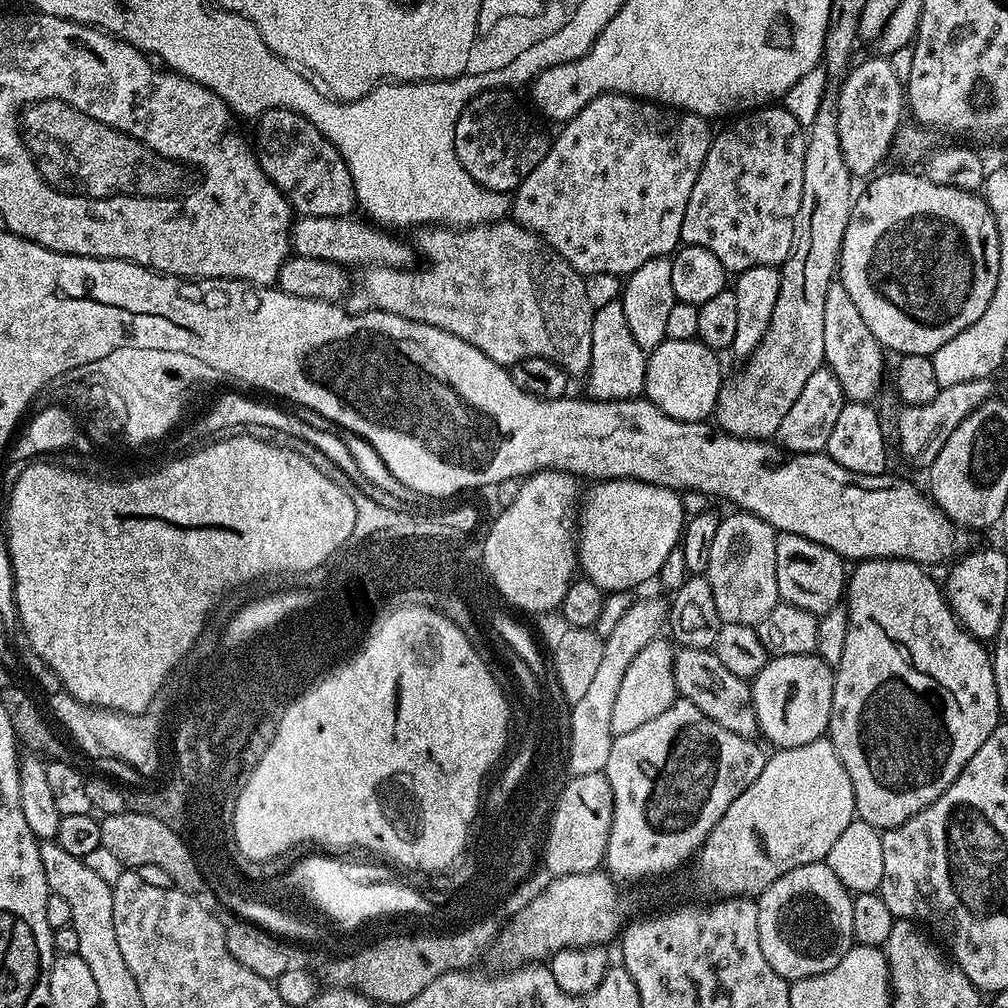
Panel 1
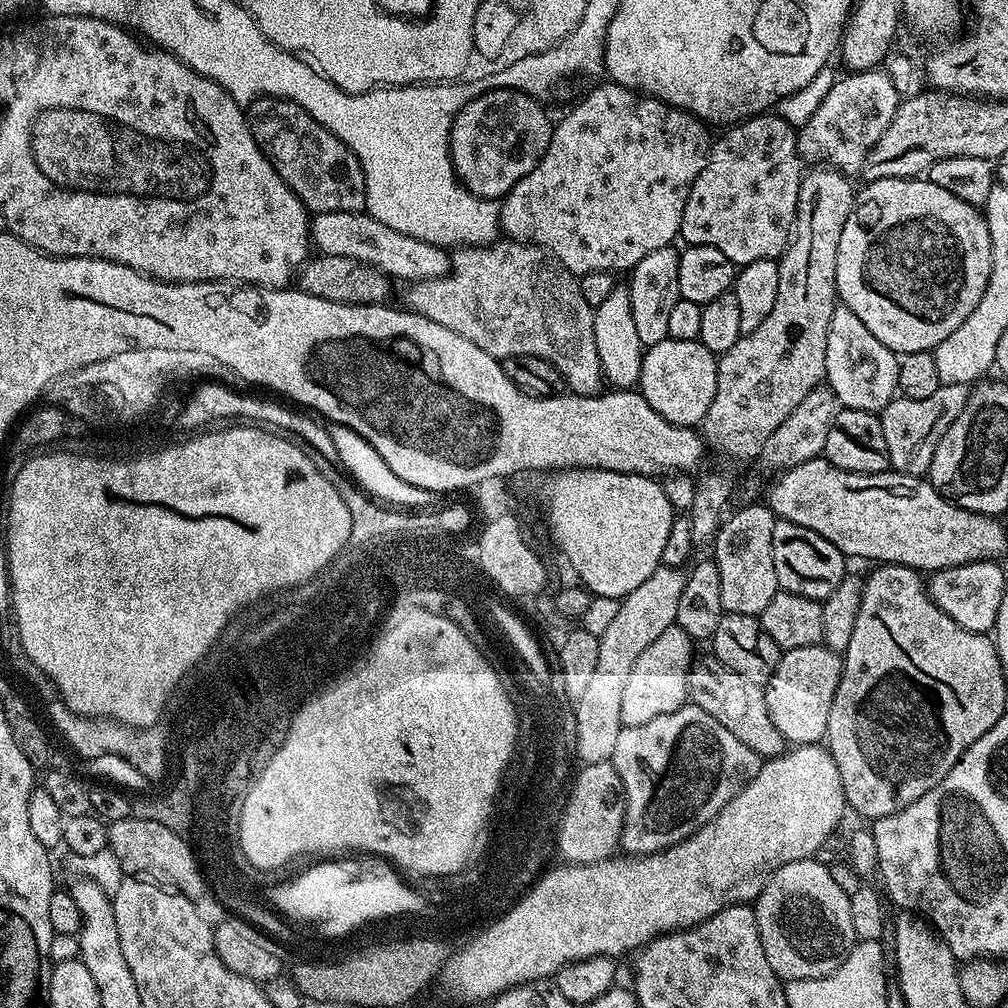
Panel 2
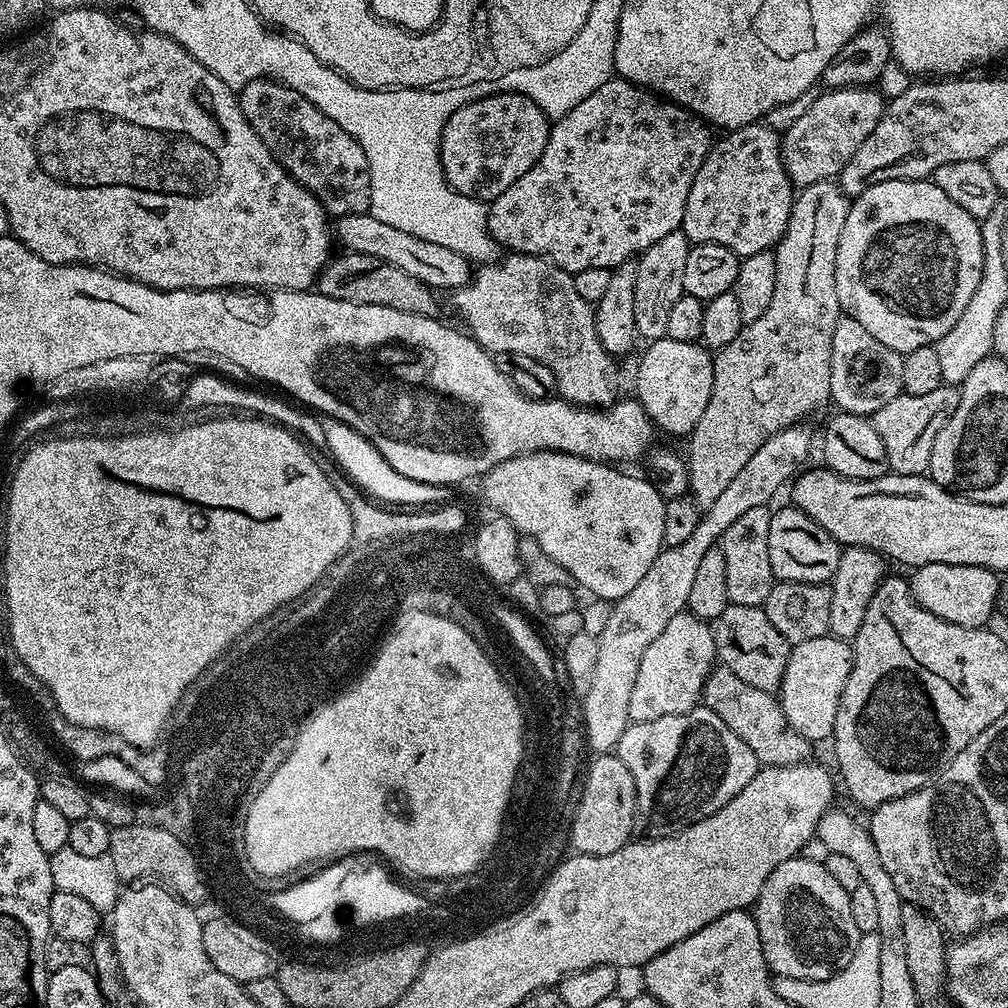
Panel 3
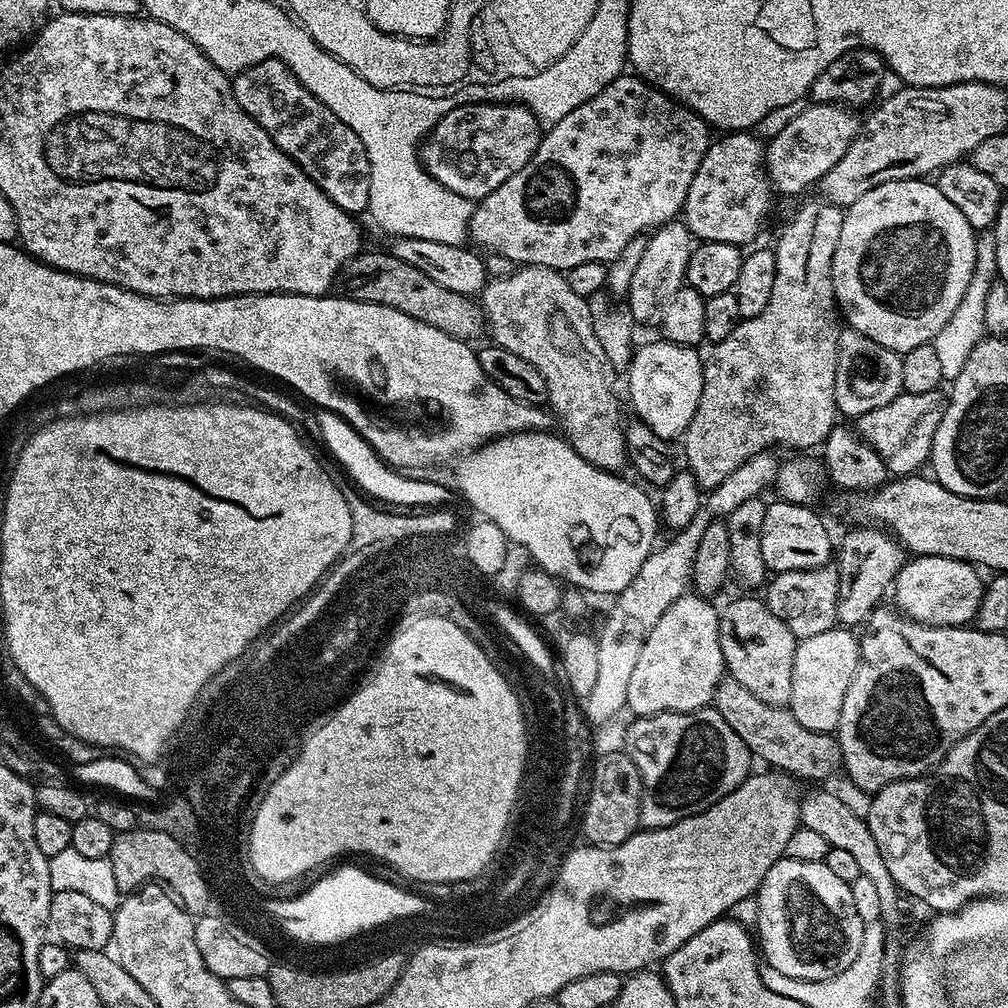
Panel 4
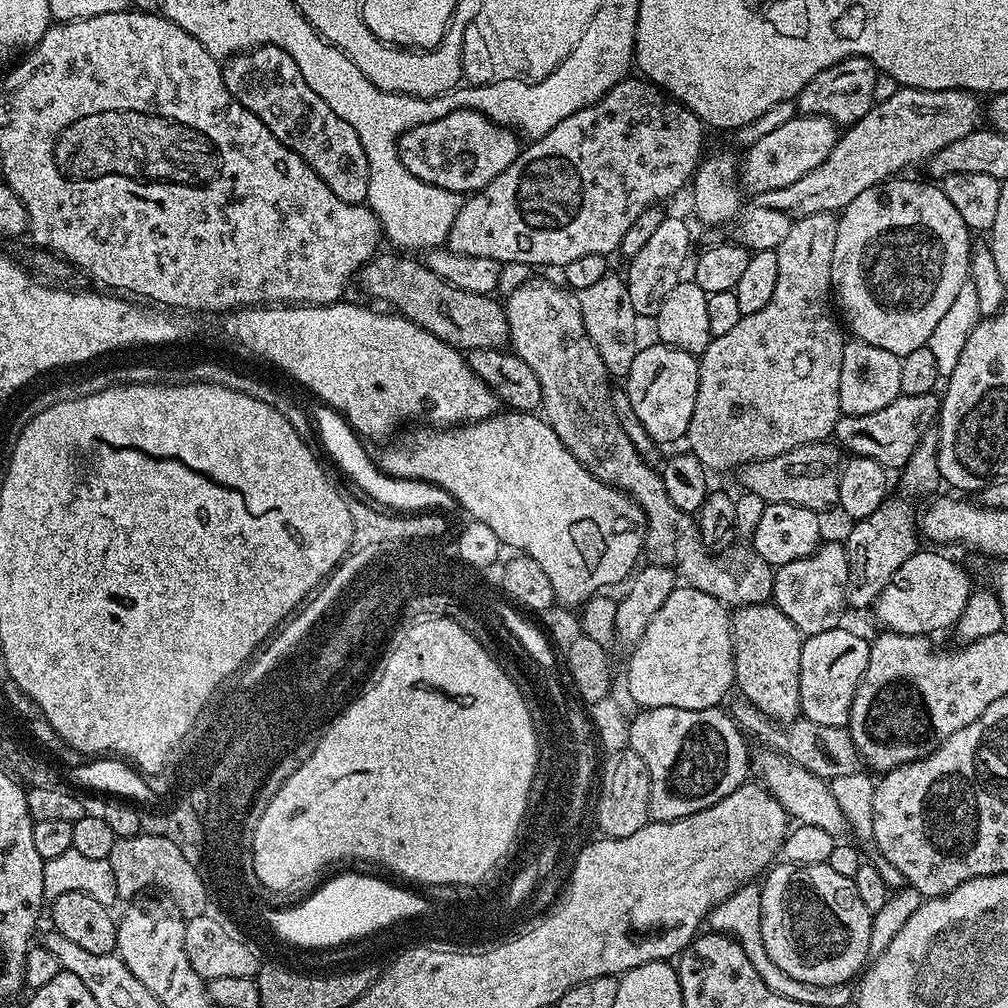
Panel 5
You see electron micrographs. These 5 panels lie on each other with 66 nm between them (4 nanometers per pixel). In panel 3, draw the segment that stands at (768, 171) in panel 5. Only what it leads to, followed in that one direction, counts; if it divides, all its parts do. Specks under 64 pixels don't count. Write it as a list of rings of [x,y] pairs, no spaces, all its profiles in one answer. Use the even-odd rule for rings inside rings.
[[[872,86],[824,90],[809,108],[807,105],[801,111],[798,122],[782,133],[780,153],[793,185],[803,186],[839,177],[846,162],[854,158],[854,150],[870,138],[870,130],[874,130],[882,118],[886,100],[875,90]]]

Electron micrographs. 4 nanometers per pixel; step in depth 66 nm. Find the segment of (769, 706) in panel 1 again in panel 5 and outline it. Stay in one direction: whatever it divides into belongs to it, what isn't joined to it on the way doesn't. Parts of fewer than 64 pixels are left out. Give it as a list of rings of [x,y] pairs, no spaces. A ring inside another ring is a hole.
[[[847,626],[826,630],[826,634],[814,634],[804,640],[798,674],[800,716],[803,719],[822,722],[822,726],[843,728],[847,725],[854,694],[862,682],[862,674],[870,658],[868,645],[867,639],[863,640]]]

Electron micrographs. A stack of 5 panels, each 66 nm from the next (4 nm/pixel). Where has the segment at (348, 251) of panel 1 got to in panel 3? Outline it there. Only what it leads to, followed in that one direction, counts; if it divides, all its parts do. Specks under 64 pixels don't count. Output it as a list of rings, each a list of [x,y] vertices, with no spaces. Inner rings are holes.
[[[350,214],[339,217],[334,224],[334,236],[337,241],[340,239],[341,249],[358,254],[370,254],[370,258],[379,260],[382,264],[398,266],[398,270],[418,278],[426,287],[433,290],[461,288],[474,275],[473,265],[459,252],[406,234],[397,227],[386,226],[371,214]]]

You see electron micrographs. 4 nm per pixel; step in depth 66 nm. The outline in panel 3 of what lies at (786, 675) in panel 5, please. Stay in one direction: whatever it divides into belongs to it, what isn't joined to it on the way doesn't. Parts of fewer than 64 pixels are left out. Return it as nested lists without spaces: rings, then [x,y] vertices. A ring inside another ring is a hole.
[[[729,603],[711,625],[711,630],[716,643],[716,659],[723,667],[738,674],[742,682],[758,686],[758,690],[775,693],[779,689],[786,670],[790,645],[786,638],[782,638],[782,634],[778,634],[778,630],[774,630],[763,607]]]

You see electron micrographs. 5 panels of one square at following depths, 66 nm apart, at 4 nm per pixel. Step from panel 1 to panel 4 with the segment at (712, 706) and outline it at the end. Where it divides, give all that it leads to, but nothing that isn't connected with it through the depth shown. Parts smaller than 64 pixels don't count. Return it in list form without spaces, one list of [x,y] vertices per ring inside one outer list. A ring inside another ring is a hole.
[[[725,675],[717,686],[714,707],[718,714],[722,714],[722,718],[726,718],[726,726],[730,726],[730,730],[734,730],[734,734],[742,738],[753,757],[757,761],[765,760],[772,767],[769,769],[789,772],[784,773],[789,777],[824,780],[835,768],[841,767],[840,745],[835,735],[806,730],[806,726],[802,726],[802,722],[794,718],[791,708],[779,708],[762,702],[762,698],[750,694],[750,690],[746,690],[746,686],[742,686],[742,682],[738,682],[733,676]]]

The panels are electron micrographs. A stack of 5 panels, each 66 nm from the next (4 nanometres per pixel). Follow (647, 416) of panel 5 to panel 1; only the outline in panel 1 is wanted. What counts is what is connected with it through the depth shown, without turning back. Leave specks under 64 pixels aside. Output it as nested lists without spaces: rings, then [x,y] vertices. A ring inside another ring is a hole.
[[[698,338],[695,340],[664,339],[657,348],[647,353],[644,396],[662,414],[678,418],[678,422],[704,422],[716,411],[718,394],[722,383],[720,360],[713,349]]]

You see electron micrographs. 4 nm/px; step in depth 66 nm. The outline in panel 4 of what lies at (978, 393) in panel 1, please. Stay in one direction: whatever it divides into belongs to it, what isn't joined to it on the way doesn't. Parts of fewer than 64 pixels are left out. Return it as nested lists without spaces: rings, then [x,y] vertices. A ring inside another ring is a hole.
[[[940,390],[926,394],[903,391],[886,402],[886,406],[878,406],[878,410],[855,417],[854,431],[876,451],[878,458],[882,458],[893,477],[911,476],[919,473],[923,464],[925,467],[929,463],[934,434],[938,430],[938,422],[942,422],[945,403],[945,393]]]

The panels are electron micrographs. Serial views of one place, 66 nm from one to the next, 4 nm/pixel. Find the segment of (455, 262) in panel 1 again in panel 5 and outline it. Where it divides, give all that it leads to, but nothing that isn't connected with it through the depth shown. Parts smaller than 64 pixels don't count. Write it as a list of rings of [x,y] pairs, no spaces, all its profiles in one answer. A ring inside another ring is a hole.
[[[532,280],[529,284],[518,285],[509,294],[508,300],[503,301],[504,313],[508,319],[511,351],[515,352],[518,358],[522,358],[522,362],[526,362],[530,370],[534,370],[534,375],[538,377],[538,386],[542,386],[544,420],[552,427],[554,434],[562,438],[562,446],[566,446],[570,454],[574,454],[574,458],[582,462],[582,466],[586,466],[590,474],[594,474],[594,478],[614,486],[619,492],[625,492],[643,510],[646,518],[644,552],[649,556],[647,559],[651,563],[673,569],[675,575],[687,587],[702,590],[733,609],[769,603],[772,599],[773,565],[767,564],[762,557],[751,550],[745,552],[728,550],[723,554],[709,552],[700,537],[697,517],[691,512],[678,510],[678,506],[670,502],[663,475],[640,456],[638,450],[634,448],[634,443],[630,442],[625,431],[619,426],[612,405],[610,387],[608,388],[610,375],[602,355],[598,354],[594,342],[586,332],[586,326],[583,325],[582,310],[579,309],[577,297],[567,287],[557,284],[551,284],[548,280]]]

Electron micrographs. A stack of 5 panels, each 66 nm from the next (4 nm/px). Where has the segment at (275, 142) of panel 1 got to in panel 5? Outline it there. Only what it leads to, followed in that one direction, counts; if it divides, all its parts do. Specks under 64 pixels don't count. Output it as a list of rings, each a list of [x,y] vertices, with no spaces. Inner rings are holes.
[[[264,44],[261,48],[251,48],[249,52],[237,52],[227,57],[223,65],[226,90],[250,114],[254,114],[294,154],[298,154],[308,165],[342,198],[342,202],[364,204],[368,198],[367,154],[359,141],[354,127],[346,118],[338,118],[302,78],[302,70],[294,63],[294,58],[273,44]]]

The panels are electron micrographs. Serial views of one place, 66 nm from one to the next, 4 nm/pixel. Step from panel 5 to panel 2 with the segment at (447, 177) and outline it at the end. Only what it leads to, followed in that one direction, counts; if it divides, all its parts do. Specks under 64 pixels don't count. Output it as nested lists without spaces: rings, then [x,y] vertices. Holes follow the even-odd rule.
[[[513,88],[490,89],[462,106],[452,123],[449,154],[461,184],[482,199],[499,201],[548,152],[553,121],[548,121],[539,99]]]

